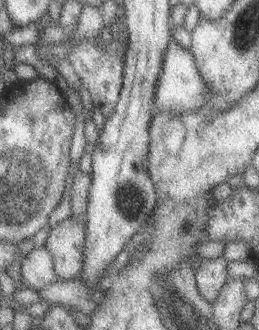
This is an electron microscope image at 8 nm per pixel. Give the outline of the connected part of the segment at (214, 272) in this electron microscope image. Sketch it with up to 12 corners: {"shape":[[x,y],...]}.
{"shape":[[222,256],[198,261],[194,277],[197,293],[215,301],[226,283]]}

